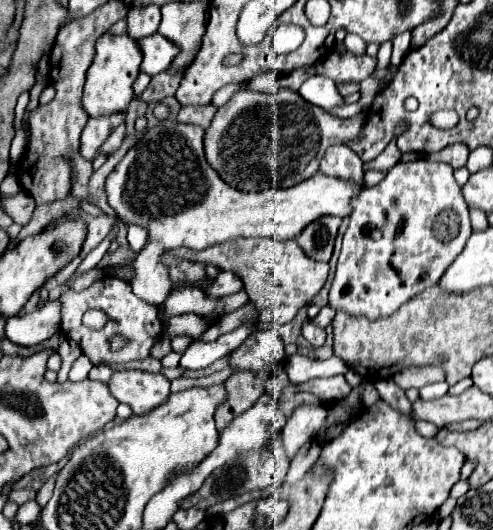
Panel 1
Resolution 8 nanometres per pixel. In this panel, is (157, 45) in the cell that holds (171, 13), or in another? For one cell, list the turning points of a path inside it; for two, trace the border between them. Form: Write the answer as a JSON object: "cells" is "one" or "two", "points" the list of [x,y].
{"cells":"two","points":[[158,31],[177,46],[176,57],[167,67],[167,71]]}

